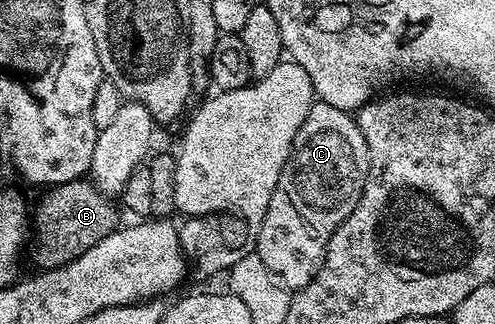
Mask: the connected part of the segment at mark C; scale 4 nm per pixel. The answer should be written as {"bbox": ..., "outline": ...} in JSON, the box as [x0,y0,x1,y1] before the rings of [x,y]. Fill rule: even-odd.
{"bbox":[256,101,369,291],"outline":[[[323,101],[312,106],[308,111],[308,119],[304,119],[300,131],[296,131],[292,151],[284,163],[284,171],[280,171],[280,179],[276,183],[276,191],[272,191],[268,211],[256,229],[256,252],[268,270],[278,275],[289,290],[297,291],[308,287],[308,283],[312,283],[312,279],[320,271],[326,248],[336,227],[340,227],[340,223],[344,223],[344,219],[352,215],[356,203],[360,203],[360,195],[368,179],[369,166],[368,143],[364,143],[364,135],[357,120],[347,110],[337,109]],[[302,179],[310,179],[310,189],[302,187]]]}

